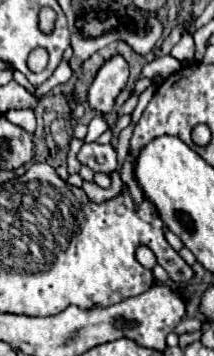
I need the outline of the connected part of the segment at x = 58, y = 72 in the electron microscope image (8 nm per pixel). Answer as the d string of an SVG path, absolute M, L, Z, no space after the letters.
M69 46L64 52L61 64L57 67L52 76L46 80L42 86L38 86L38 90L36 90L36 98L40 98L40 96L42 96L44 92L48 92L52 86L56 86L56 84L63 84L71 78L73 72L70 68L69 60L72 55L73 50L71 46Z

